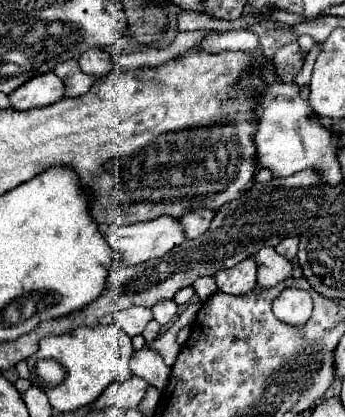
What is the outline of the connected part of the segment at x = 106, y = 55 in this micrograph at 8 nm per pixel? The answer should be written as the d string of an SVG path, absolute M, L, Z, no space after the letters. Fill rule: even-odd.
M90 48L88 52L84 52L84 56L78 58L78 64L86 74L96 74L96 76L106 76L114 68L110 52L102 48Z

